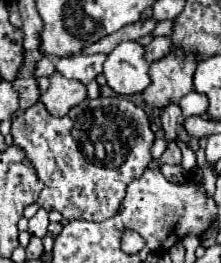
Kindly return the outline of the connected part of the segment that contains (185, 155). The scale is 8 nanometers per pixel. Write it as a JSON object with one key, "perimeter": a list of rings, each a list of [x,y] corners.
{"perimeter":[[[178,141],[177,144],[182,152],[182,160],[181,160],[182,167],[186,171],[191,171],[194,167],[197,166],[195,152],[188,145],[185,145],[186,143]]]}

